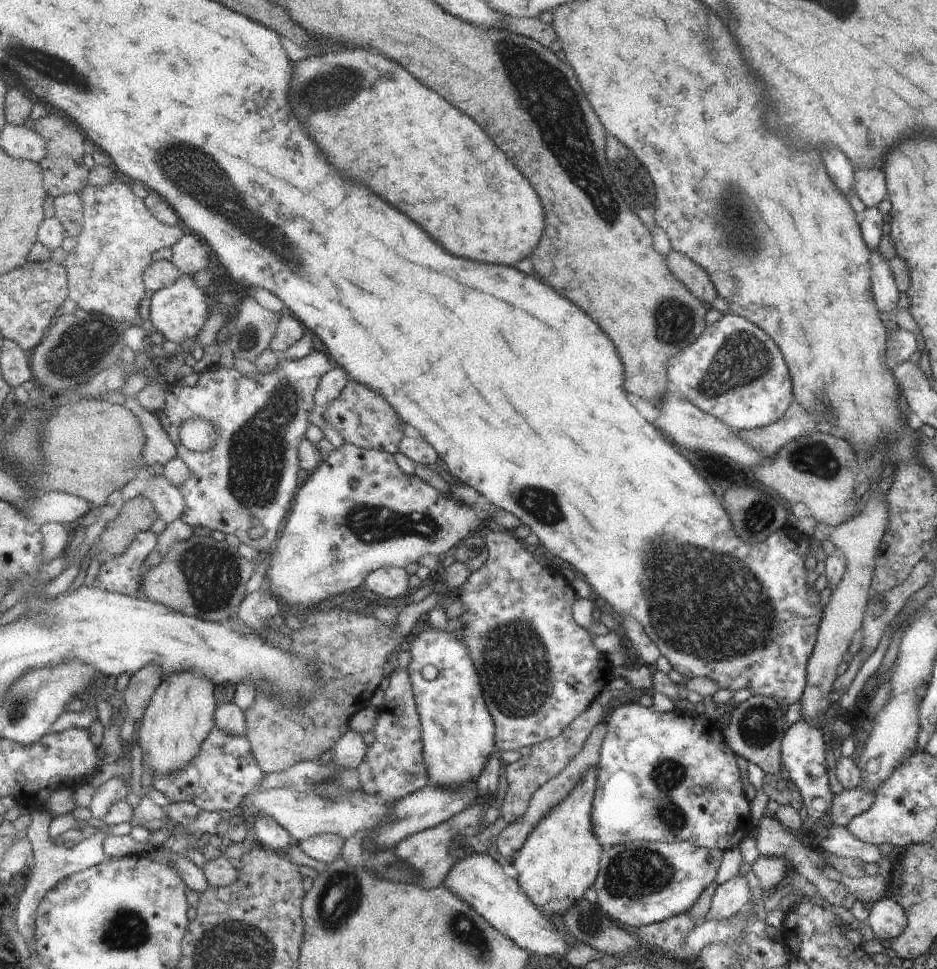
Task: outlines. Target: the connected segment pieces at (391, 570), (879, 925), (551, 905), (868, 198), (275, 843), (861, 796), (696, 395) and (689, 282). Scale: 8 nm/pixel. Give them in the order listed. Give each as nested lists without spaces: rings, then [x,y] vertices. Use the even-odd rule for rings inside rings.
[[[381,567],[372,572],[365,586],[381,597],[395,598],[403,601],[412,593],[410,589],[410,574],[404,567]]]
[[[883,897],[870,908],[868,922],[880,941],[885,943],[902,934],[907,927],[907,915],[894,900]]]
[[[599,768],[588,770],[587,776],[558,807],[555,807],[530,836],[522,852],[513,861],[519,872],[519,885],[526,890],[535,905],[548,920],[564,927],[564,918],[576,901],[597,884],[606,850],[595,832],[593,813],[599,787]]]
[[[859,168],[853,172],[853,188],[866,207],[878,207],[887,199],[887,185],[882,170]]]
[[[266,814],[257,816],[254,833],[256,834],[257,842],[260,842],[265,848],[284,854],[290,846],[298,843],[294,836],[278,820],[274,820],[274,818],[266,816]]]
[[[859,787],[852,790],[844,789],[843,792],[832,798],[832,806],[830,806],[827,816],[832,818],[833,825],[844,827],[852,818],[872,808],[874,796],[874,792],[862,790]]]
[[[726,312],[722,320],[713,324],[712,329],[705,329],[700,338],[692,344],[692,347],[689,347],[686,351],[673,357],[669,363],[668,369],[670,387],[675,392],[682,395],[687,400],[690,400],[692,404],[702,409],[703,412],[710,413],[711,416],[717,417],[720,421],[723,421],[724,424],[730,425],[734,430],[746,431],[761,428],[762,426],[769,426],[780,420],[788,411],[788,408],[795,402],[790,372],[776,344],[774,344],[760,328],[757,328],[754,324],[751,324],[750,321],[745,320],[739,315],[732,314],[731,312]]]
[[[676,250],[668,256],[667,260],[675,276],[691,289],[695,297],[704,303],[713,303],[716,298],[716,289],[712,286],[713,282],[702,266],[692,261],[690,256]]]

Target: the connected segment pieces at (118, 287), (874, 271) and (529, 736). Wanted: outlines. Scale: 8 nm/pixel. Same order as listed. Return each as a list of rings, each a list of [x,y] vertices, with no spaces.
[[[114,179],[108,186],[87,186],[81,194],[84,200],[84,232],[78,238],[78,248],[68,253],[64,266],[70,276],[71,299],[86,312],[106,314],[129,326],[141,316],[143,303],[148,292],[145,281],[148,268],[154,263],[158,250],[173,248],[186,234],[182,227],[172,227],[160,221],[147,206],[146,200],[136,196],[132,186],[126,186],[122,179]]]
[[[875,249],[871,250],[869,257],[869,276],[871,281],[871,292],[877,310],[880,313],[891,313],[898,309],[899,291],[890,269],[889,262]]]
[[[485,530],[483,535],[490,557],[488,563],[480,571],[474,572],[469,582],[459,592],[466,612],[460,616],[460,620],[465,625],[460,630],[456,630],[456,636],[460,637],[471,648],[473,657],[478,662],[479,672],[483,678],[485,697],[497,725],[496,745],[499,754],[502,754],[502,752],[506,753],[507,751],[519,751],[526,746],[534,747],[539,743],[563,736],[563,733],[593,706],[596,698],[604,692],[604,689],[608,688],[608,684],[612,680],[611,673],[614,671],[614,665],[610,664],[606,654],[596,648],[596,644],[592,642],[592,636],[588,634],[589,631],[574,619],[573,607],[578,596],[560,570],[542,566],[534,554],[534,550],[524,546],[522,540],[516,539],[514,534]]]

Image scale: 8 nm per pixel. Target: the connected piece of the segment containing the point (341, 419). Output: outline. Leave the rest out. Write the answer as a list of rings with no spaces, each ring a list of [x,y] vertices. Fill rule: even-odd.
[[[350,378],[344,393],[323,414],[327,423],[331,423],[347,443],[394,455],[401,452],[400,444],[406,436],[407,424],[384,396],[355,379]]]

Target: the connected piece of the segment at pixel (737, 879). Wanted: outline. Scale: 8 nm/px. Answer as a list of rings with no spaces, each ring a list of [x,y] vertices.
[[[739,872],[718,886],[707,916],[710,916],[711,920],[726,920],[726,918],[743,911],[751,899],[751,890],[746,874],[743,875]]]

